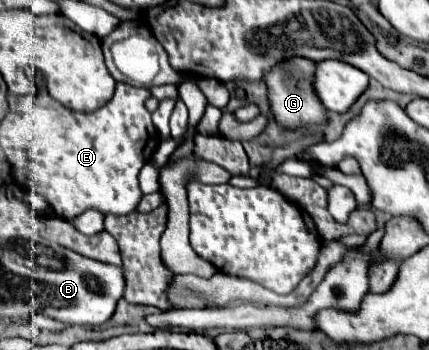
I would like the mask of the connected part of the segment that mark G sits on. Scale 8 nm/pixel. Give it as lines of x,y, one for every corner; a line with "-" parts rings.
285,59
285,61
277,63
269,73
265,73
265,83
269,87
271,109
273,109
273,115
279,121
281,127
293,129
293,127
307,125
307,123
319,125
319,123
327,121
325,107
315,97
313,87
311,87
313,69
315,69
315,63
309,61
309,59

